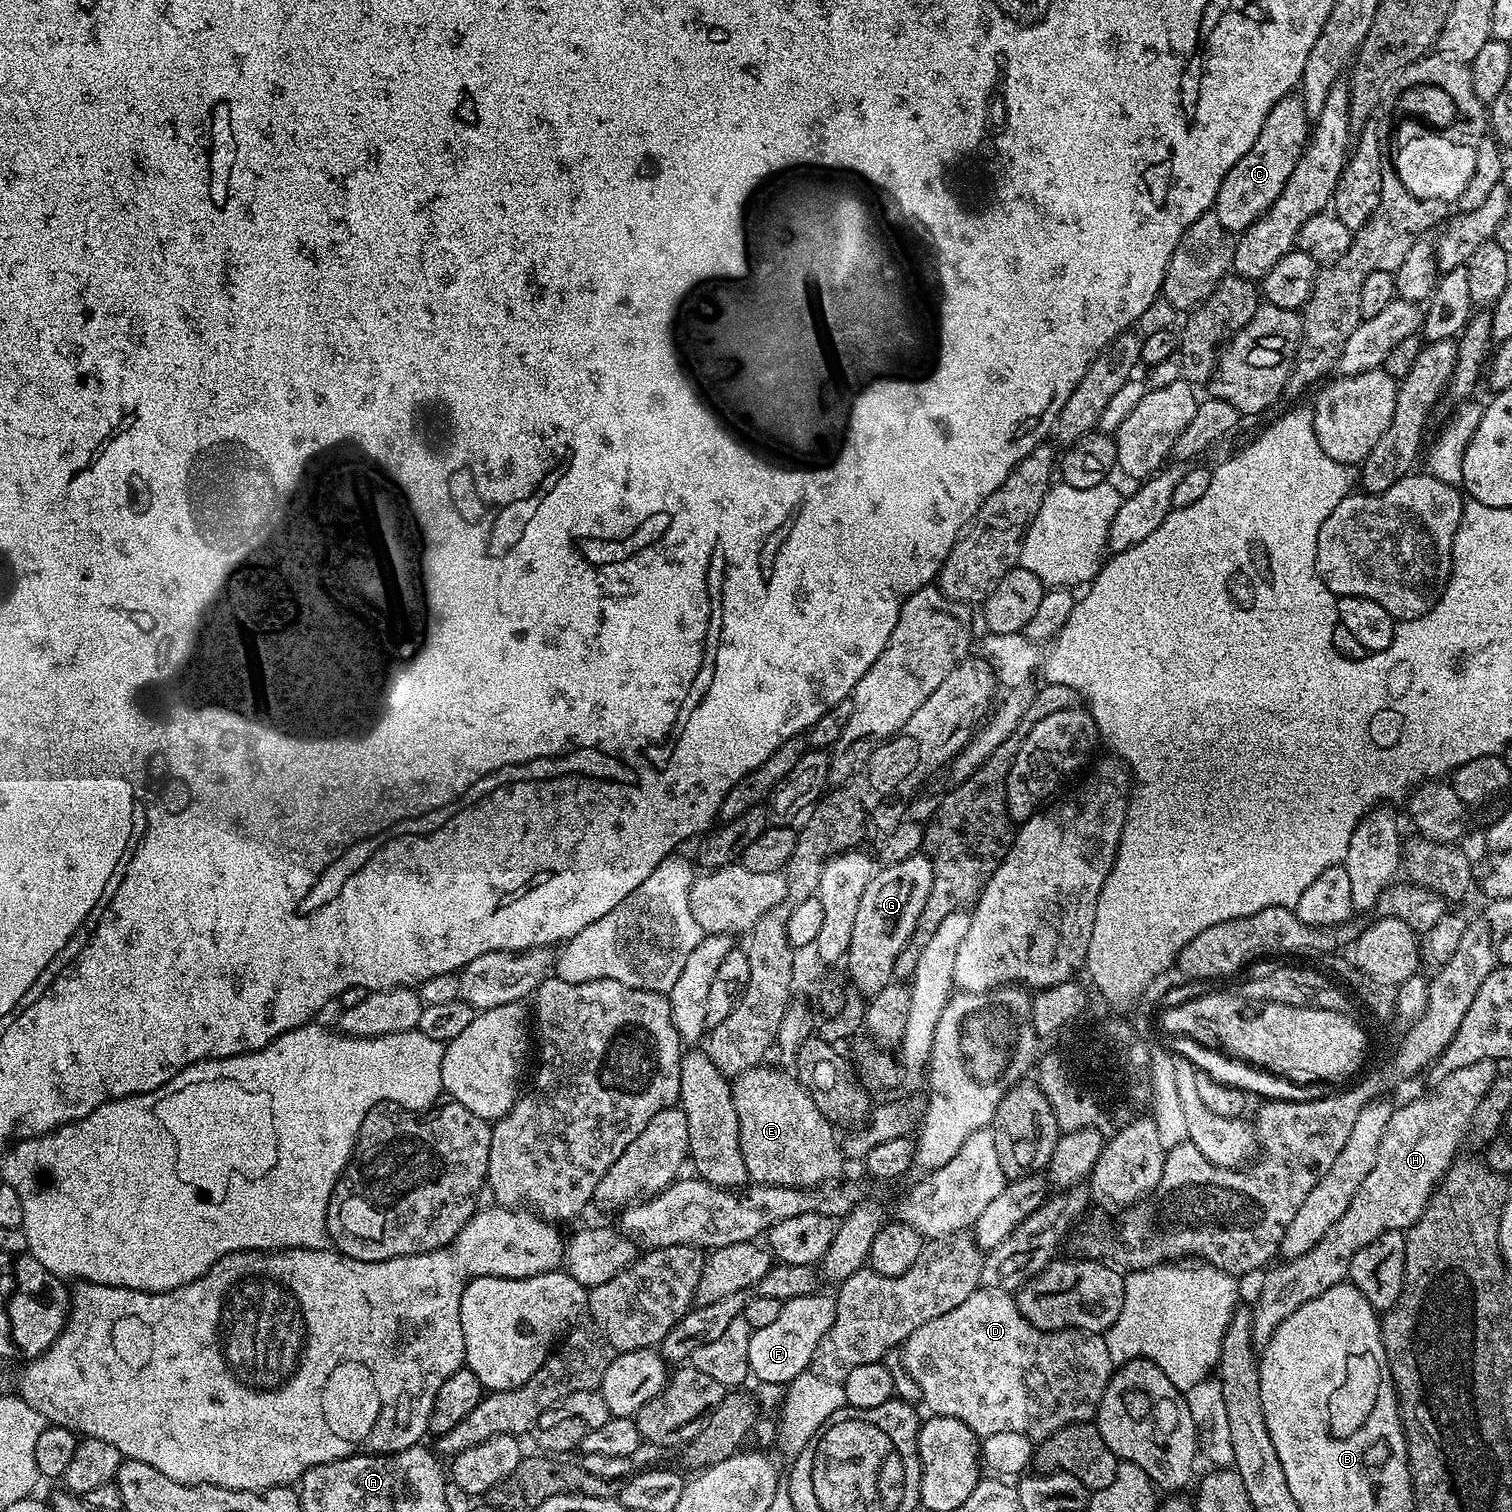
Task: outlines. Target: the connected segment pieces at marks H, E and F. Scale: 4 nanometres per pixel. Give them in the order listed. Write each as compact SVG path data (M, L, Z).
M1494 1060L1474 1062L1474 1066L1466 1066L1462 1070L1454 1070L1441 1084L1435 1085L1433 1096L1425 1100L1416 1100L1405 1108L1397 1107L1393 1111L1390 1122L1386 1126L1386 1134L1382 1138L1382 1146L1378 1146L1378 1162L1374 1162L1374 1170L1366 1174L1366 1182L1358 1186L1358 1194L1354 1194L1354 1202L1346 1206L1346 1214L1322 1234L1322 1240L1315 1244L1309 1252L1293 1260L1284 1260L1275 1266L1269 1267L1263 1273L1264 1281L1260 1284L1260 1297L1252 1308L1252 1343L1263 1346L1270 1342L1274 1330L1298 1310L1298 1306L1306 1306L1318 1294L1326 1294L1334 1286L1348 1280L1348 1263L1362 1250L1362 1246L1370 1246L1378 1234L1387 1232L1404 1232L1416 1223L1424 1212L1424 1207L1432 1199L1442 1179L1442 1164L1440 1168L1440 1148L1456 1148L1463 1136L1467 1137L1475 1108L1480 1105L1480 1100L1488 1093L1488 1087L1498 1075L1498 1064Z
M757 1066L731 1081L734 1110L738 1110L738 1134L742 1162L746 1162L752 1184L769 1184L787 1188L814 1188L827 1185L846 1165L846 1157L834 1133L834 1125L815 1106L813 1098L791 1071Z
M819 1290L783 1301L778 1310L778 1319L752 1333L749 1373L753 1377L757 1376L761 1385L786 1386L794 1378L798 1378L798 1374L809 1371L814 1350L818 1350L818 1342L822 1342L822 1338L826 1338L826 1330L834 1326L835 1313L835 1299L831 1295L823 1296Z

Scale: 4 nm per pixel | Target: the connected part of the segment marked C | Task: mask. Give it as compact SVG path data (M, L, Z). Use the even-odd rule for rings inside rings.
M1296 94L1283 96L1270 114L1266 114L1266 122L1262 122L1254 146L1230 166L1226 178L1222 178L1222 186L1218 186L1214 211L1227 232L1244 232L1265 210L1274 206L1278 194L1282 194L1286 182L1290 182L1290 174L1294 174L1294 166L1298 166L1298 158L1303 156L1309 137L1310 118L1303 99Z

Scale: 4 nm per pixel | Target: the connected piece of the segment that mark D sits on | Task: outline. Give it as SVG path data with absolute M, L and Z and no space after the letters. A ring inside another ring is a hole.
M981 1287L962 1306L954 1306L954 1310L946 1310L946 1314L938 1314L938 1318L930 1318L914 1334L910 1334L902 1345L902 1368L908 1371L910 1379L916 1383L922 1399L928 1403L928 1412L945 1416L946 1418L958 1418L958 1422L966 1422L970 1430L976 1432L977 1437L983 1438L990 1434L999 1434L1002 1430L1014 1430L1014 1434L1029 1436L1034 1442L1053 1436L1058 1430L1062 1430L1067 1424L1082 1424L1091 1421L1096 1415L1096 1407L1100 1405L1102 1394L1108 1385L1108 1379L1112 1377L1114 1365L1110 1358L1110 1350L1106 1346L1103 1335L1095 1332L1081 1332L1078 1328L1063 1328L1060 1332L1047 1332L1022 1318L1022 1314L1016 1305L1016 1297L1013 1293L1003 1290L993 1290Z

